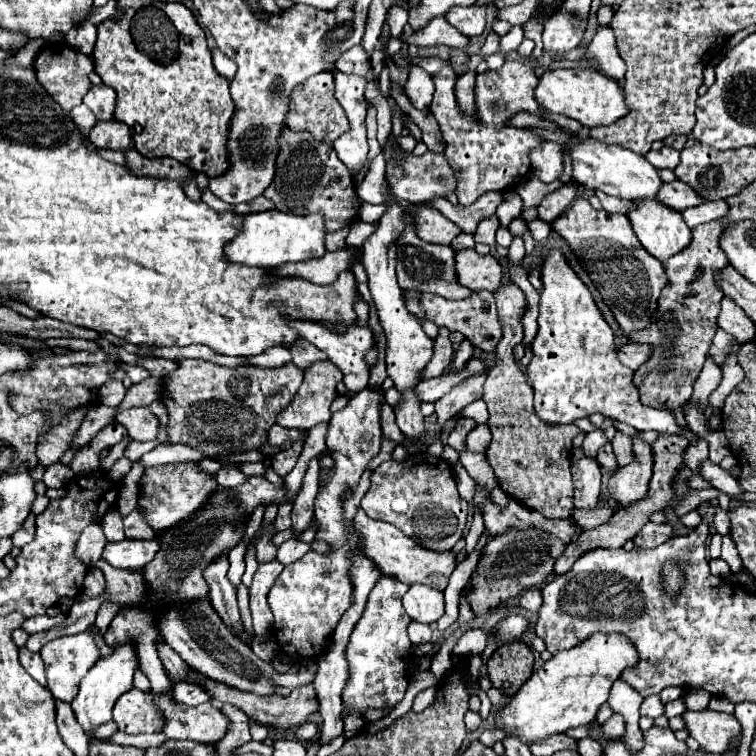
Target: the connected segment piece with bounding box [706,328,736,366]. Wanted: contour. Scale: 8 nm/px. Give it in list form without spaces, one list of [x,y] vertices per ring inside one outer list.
[[[718,328],[716,330],[716,334],[714,334],[714,338],[712,338],[712,346],[710,346],[710,350],[708,350],[708,358],[714,362],[714,364],[718,364],[718,366],[722,366],[722,362],[726,362],[726,358],[732,354],[732,346],[736,344],[736,338],[732,336],[732,334],[728,334],[728,332],[724,332],[722,328]]]

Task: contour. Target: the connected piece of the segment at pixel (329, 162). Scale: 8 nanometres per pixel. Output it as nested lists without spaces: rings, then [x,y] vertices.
[[[290,128],[282,130],[278,174],[274,174],[274,182],[266,188],[264,196],[274,202],[276,210],[286,214],[324,214],[328,232],[340,230],[356,216],[356,188],[350,172],[334,154],[332,144],[318,142],[312,134],[294,132]]]

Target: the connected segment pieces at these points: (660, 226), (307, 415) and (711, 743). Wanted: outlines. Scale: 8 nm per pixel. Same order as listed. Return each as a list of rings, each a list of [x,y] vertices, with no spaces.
[[[640,200],[626,216],[642,246],[660,262],[666,262],[690,244],[692,230],[682,222],[682,214],[662,206],[658,200]]]
[[[318,362],[304,372],[304,382],[290,406],[278,414],[276,424],[284,428],[310,430],[320,422],[330,420],[330,404],[336,398],[336,384],[342,372],[332,362]]]
[[[688,710],[682,716],[686,720],[686,730],[700,742],[700,748],[706,752],[730,752],[730,738],[738,738],[742,732],[742,726],[734,714],[722,714],[714,710]]]

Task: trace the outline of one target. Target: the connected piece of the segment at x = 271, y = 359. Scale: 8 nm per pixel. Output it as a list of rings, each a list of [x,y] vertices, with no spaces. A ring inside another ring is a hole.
[[[270,348],[266,350],[262,356],[254,356],[254,358],[248,358],[248,362],[252,362],[254,366],[264,366],[264,368],[278,368],[278,366],[286,366],[288,362],[292,362],[292,356],[290,356],[290,350],[288,348]]]

